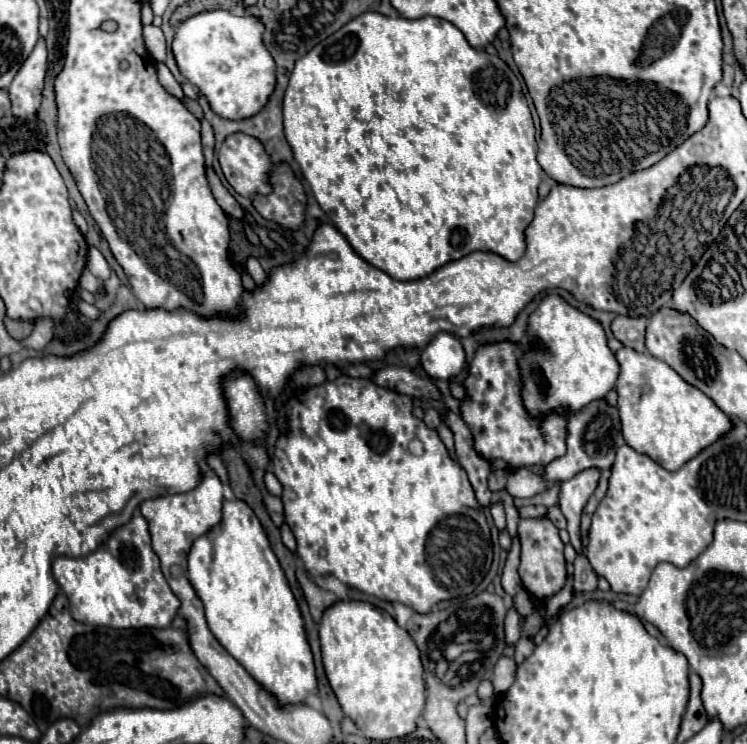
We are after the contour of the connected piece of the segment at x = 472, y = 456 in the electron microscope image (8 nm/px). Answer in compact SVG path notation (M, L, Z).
M448 411L446 415L446 423L450 425L452 433L454 433L454 441L456 441L456 455L458 455L458 463L466 469L472 487L476 491L476 497L480 501L482 507L490 505L490 489L488 489L488 473L490 473L490 461L486 457L482 457L476 449L474 449L474 437L472 431L468 429L468 425L462 421L462 417L458 417L456 413Z

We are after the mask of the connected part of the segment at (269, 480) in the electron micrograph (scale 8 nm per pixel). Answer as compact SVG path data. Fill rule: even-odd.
M266 471L264 473L264 483L266 483L266 489L272 493L272 495L282 495L282 485L280 485L280 481L274 477L274 473L272 471Z

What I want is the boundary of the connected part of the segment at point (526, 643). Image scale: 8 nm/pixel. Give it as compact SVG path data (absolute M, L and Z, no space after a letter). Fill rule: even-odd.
M520 637L518 645L516 645L516 653L514 653L516 665L520 665L532 651L534 651L534 643L530 639L526 639L526 637Z

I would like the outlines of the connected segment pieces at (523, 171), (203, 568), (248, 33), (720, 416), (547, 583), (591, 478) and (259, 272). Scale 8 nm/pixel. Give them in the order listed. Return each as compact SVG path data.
M366 11L360 17L354 17L352 21L348 21L344 27L340 27L336 33L328 35L324 41L320 41L314 49L310 49L304 57L300 57L300 61L296 61L286 95L284 95L284 133L286 133L286 141L290 145L290 149L294 151L294 159L302 171L302 177L306 179L306 183L310 185L316 201L320 203L320 207L324 209L324 213L330 217L330 221L340 229L340 233L344 233L344 237L348 237L350 245L356 249L356 253L360 253L360 257L364 257L368 263L372 263L374 267L378 267L380 271L388 273L390 277L396 277L398 281L412 281L416 277L426 277L428 273L436 271L440 265L446 265L448 261L460 259L476 249L488 249L496 255L502 255L508 261L518 261L524 255L526 249L526 235L524 231L528 229L528 225L532 223L534 217L534 207L538 203L538 185L542 181L542 167L536 161L536 139L534 139L534 123L532 123L532 115L526 103L526 97L522 93L520 81L516 79L516 75L510 71L510 67L498 57L498 55L490 55L484 49L474 49L466 37L462 35L462 31L458 27L454 27L450 21L438 19L438 17L420 17L420 19L404 19L404 17L388 17L376 11Z
M224 501L220 525L198 537L188 553L188 575L198 599L204 605L212 635L250 673L256 683L272 693L280 705L304 703L308 695L316 695L316 667L298 601L290 591L288 579L268 543L260 521L244 501Z
M204 11L180 23L172 51L180 73L208 99L210 109L224 119L256 115L276 87L276 63L262 41L264 23L254 15Z
M622 347L616 353L620 365L616 391L618 391L618 415L622 423L624 441L638 453L652 457L668 471L680 469L684 461L690 461L704 445L712 445L728 425L730 417L724 415L716 403L700 389L688 385L670 365L664 365L650 353L636 353Z
M548 517L520 519L518 537L522 543L522 557L520 557L522 587L538 601L546 601L566 585L566 561L562 553L564 543L558 537L558 529L552 525Z
M586 469L586 471L576 473L572 479L564 481L560 485L558 507L564 513L564 517L568 519L570 541L578 553L584 551L584 545L580 541L580 515L582 515L582 509L584 509L588 497L594 493L598 479L600 479L598 469Z
M248 257L246 259L246 269L248 269L248 273L252 275L252 279L258 283L258 285L262 285L264 283L264 269L260 267L260 263L258 263L258 259L256 257Z

